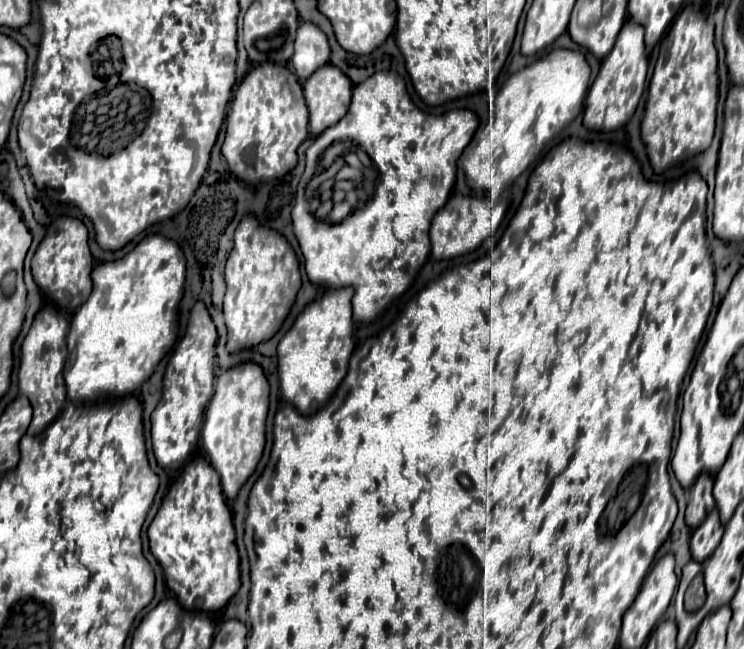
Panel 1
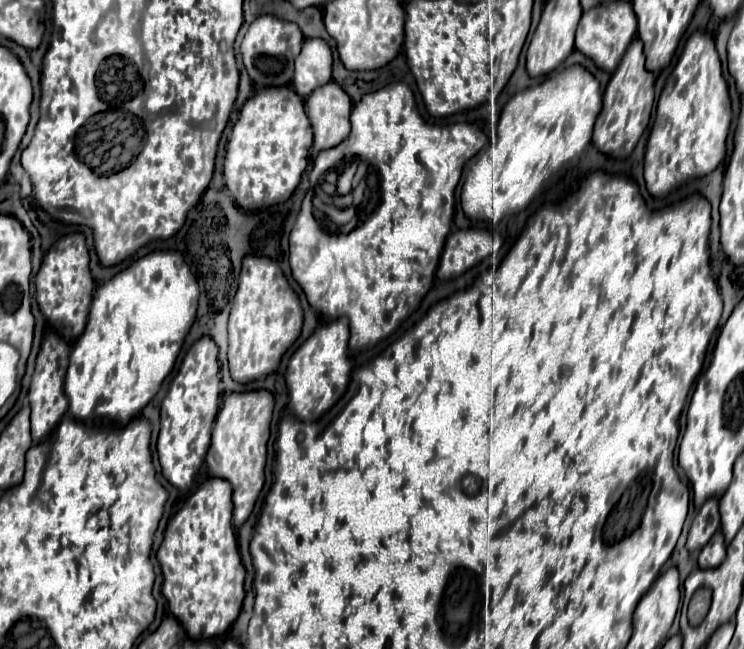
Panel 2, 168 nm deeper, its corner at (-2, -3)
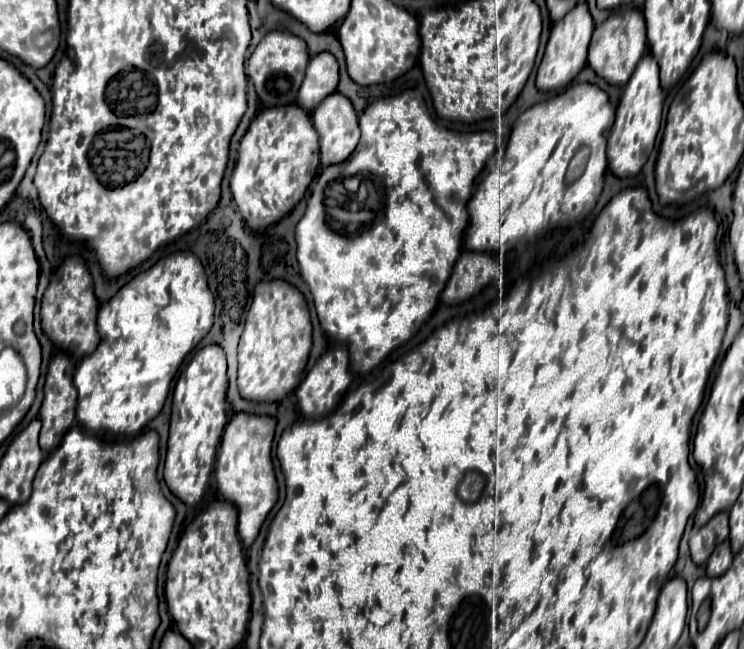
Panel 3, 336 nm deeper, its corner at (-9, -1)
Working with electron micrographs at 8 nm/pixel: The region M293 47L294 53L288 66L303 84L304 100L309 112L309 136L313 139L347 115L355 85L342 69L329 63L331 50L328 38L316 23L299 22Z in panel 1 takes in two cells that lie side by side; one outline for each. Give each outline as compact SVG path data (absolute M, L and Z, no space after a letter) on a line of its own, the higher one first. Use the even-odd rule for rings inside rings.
M312 21L299 22L293 47L294 53L288 66L301 83L307 81L316 69L329 63L331 50L328 38Z
M332 63L316 69L302 84L309 112L309 136L313 139L347 115L355 85Z

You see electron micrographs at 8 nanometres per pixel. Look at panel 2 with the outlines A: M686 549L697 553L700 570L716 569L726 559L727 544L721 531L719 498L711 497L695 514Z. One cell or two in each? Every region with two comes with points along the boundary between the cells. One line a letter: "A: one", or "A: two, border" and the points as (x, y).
A: two, border (719, 527), (708, 540), (696, 552)

